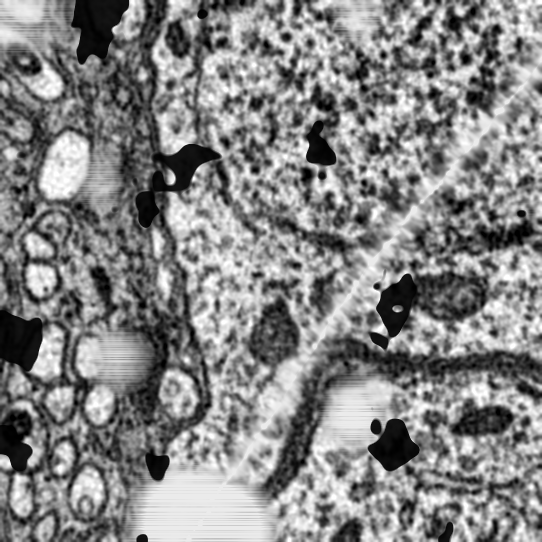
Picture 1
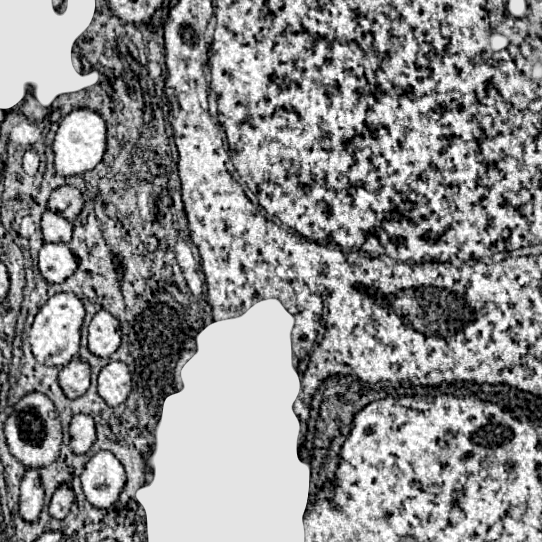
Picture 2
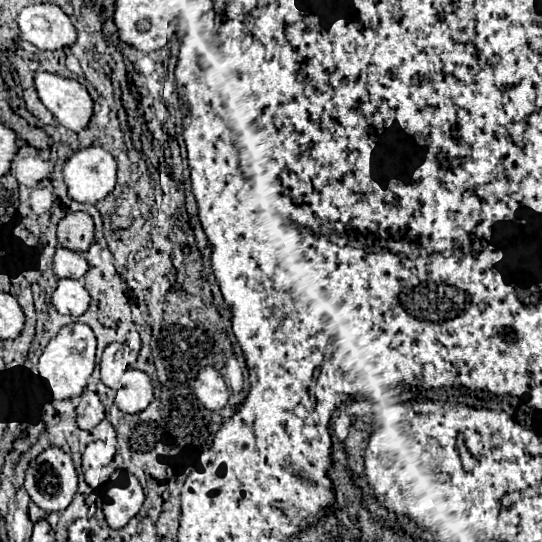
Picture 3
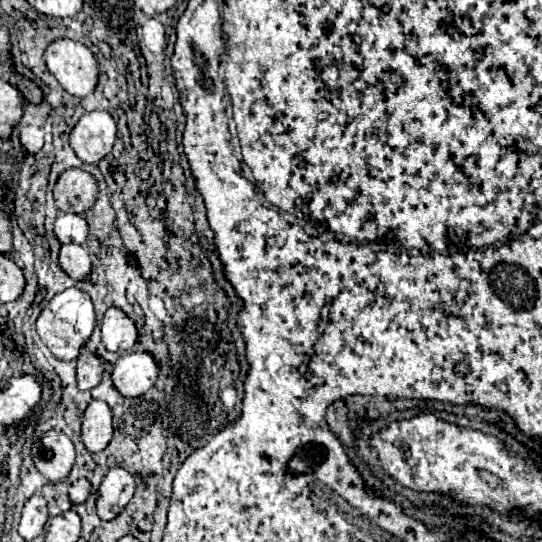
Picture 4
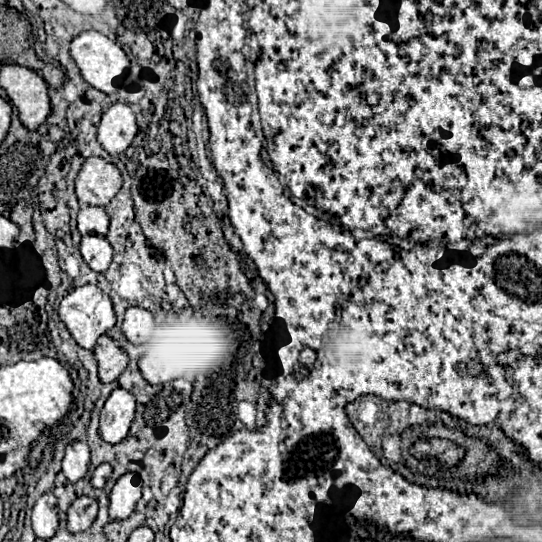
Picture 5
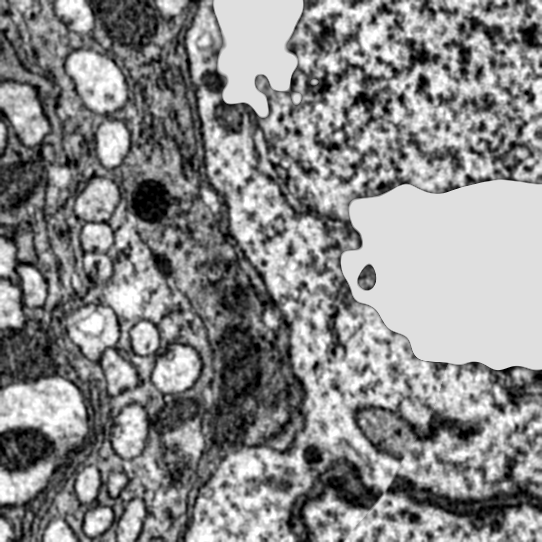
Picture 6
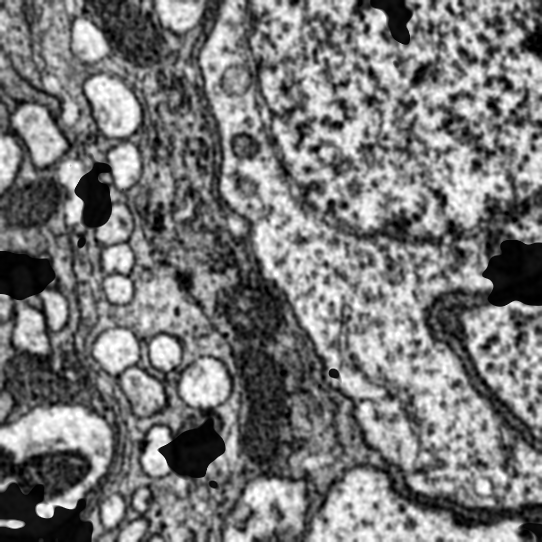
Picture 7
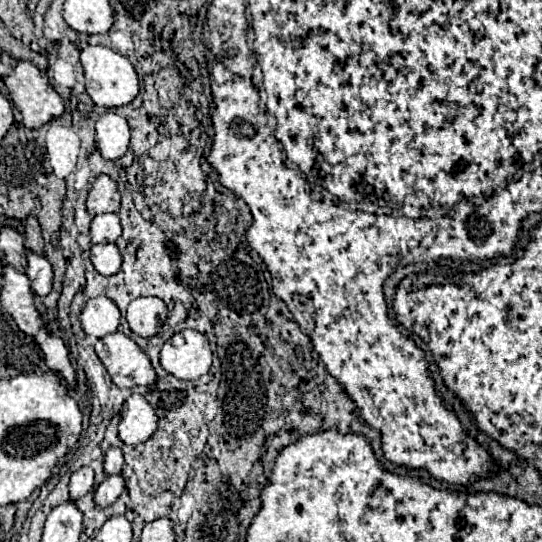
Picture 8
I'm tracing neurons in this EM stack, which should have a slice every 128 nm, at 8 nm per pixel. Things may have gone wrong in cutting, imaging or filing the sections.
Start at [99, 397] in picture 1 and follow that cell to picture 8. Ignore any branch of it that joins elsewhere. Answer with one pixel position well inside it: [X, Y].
[188, 356]

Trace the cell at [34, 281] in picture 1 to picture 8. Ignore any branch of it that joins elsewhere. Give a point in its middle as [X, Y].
[107, 259]

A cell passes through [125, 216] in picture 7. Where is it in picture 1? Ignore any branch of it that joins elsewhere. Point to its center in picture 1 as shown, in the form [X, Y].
[56, 226]

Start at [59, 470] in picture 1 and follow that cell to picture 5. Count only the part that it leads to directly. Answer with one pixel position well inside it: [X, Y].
[117, 416]

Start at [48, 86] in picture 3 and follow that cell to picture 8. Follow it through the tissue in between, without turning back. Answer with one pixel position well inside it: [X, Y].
[111, 80]

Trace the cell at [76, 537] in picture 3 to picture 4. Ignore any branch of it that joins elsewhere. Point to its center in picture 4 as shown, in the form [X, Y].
[81, 490]

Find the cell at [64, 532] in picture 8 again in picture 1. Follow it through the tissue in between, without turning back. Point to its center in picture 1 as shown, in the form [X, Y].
[21, 503]

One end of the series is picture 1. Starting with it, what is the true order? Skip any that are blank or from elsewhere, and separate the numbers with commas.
1, 2, 3, 4, 5, 6, 7, 8

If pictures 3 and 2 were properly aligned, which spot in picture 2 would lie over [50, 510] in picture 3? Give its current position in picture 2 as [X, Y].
[41, 474]

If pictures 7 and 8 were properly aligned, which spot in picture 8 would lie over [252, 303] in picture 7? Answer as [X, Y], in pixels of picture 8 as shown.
[229, 279]

